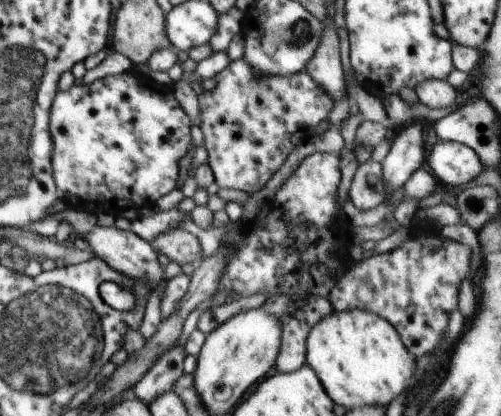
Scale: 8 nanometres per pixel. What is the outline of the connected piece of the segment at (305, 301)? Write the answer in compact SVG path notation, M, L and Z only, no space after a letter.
M314 294L292 301L278 318L281 324L281 345L275 360L280 373L294 372L307 362L306 339L313 326L331 315L333 306L328 299Z

